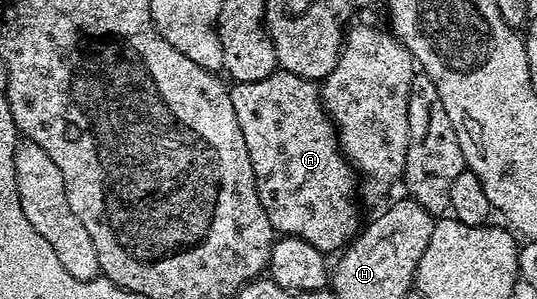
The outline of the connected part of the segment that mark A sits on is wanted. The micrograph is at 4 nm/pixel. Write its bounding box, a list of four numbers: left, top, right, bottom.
[229,68,360,256]

